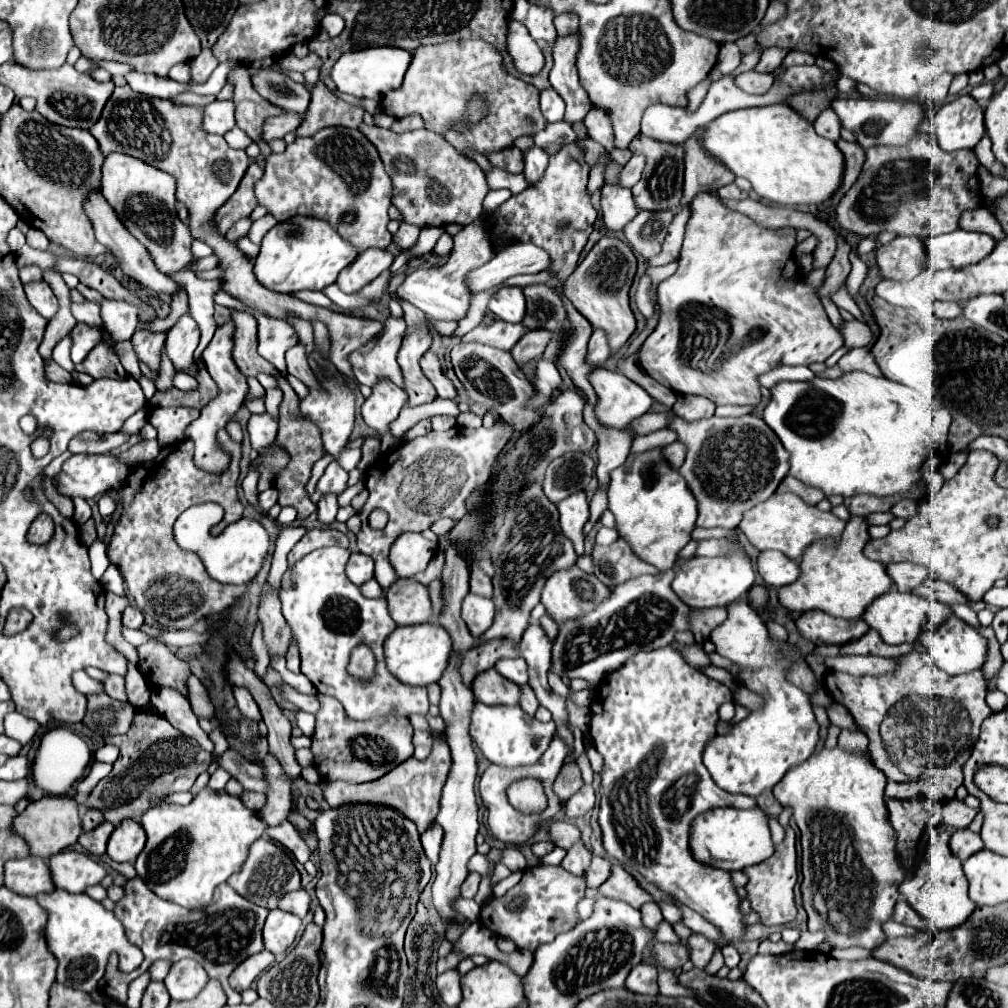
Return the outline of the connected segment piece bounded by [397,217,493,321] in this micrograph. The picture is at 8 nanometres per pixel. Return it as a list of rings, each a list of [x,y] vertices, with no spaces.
[[[479,217],[477,221],[473,221],[467,227],[463,227],[461,233],[457,233],[453,239],[455,239],[455,245],[451,249],[447,265],[443,265],[441,269],[413,271],[411,275],[407,275],[405,283],[397,291],[399,297],[407,299],[409,303],[413,303],[415,307],[419,307],[425,315],[429,315],[433,319],[461,321],[461,319],[467,317],[473,293],[471,293],[469,285],[465,283],[467,281],[465,277],[473,269],[485,265],[493,257],[493,245],[489,243],[489,235],[485,233],[485,219],[483,217]]]

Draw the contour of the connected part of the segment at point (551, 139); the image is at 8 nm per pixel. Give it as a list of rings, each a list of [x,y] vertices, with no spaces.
[[[559,121],[559,123],[549,123],[547,129],[543,129],[541,133],[535,135],[535,145],[541,149],[547,149],[551,145],[567,145],[573,143],[577,139],[575,131],[571,129],[569,123]]]

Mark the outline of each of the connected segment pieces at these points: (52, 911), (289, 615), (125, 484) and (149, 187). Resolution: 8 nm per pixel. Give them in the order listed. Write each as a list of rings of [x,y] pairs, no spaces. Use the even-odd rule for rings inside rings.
[[[55,889],[53,893],[37,895],[35,899],[47,911],[45,939],[47,939],[47,949],[57,959],[57,965],[59,965],[57,981],[61,985],[67,985],[71,989],[79,989],[85,993],[95,991],[99,979],[105,973],[105,965],[111,951],[119,953],[119,963],[123,973],[129,973],[141,965],[143,953],[127,941],[121,929],[121,923],[113,917],[111,911],[103,909],[97,901],[93,901],[85,893],[75,895],[75,893]]]
[[[325,547],[325,549],[317,549],[309,555],[305,555],[293,569],[293,587],[291,589],[281,589],[281,603],[283,603],[283,615],[291,627],[293,633],[293,643],[299,645],[301,651],[301,673],[309,677],[309,681],[315,685],[317,693],[335,697],[341,701],[341,705],[345,707],[345,713],[351,719],[357,721],[367,721],[379,715],[395,715],[395,717],[409,717],[413,713],[419,715],[427,715],[429,711],[429,699],[427,699],[427,689],[425,687],[413,687],[413,685],[405,685],[401,683],[397,677],[393,677],[387,667],[385,667],[385,657],[383,657],[383,641],[387,639],[387,635],[397,627],[395,621],[389,617],[387,605],[383,597],[377,599],[367,599],[361,595],[359,587],[353,585],[347,575],[345,575],[345,565],[349,559],[349,549],[343,547]],[[357,645],[367,645],[371,647],[371,651],[375,653],[377,665],[375,665],[375,673],[369,679],[355,679],[353,675],[349,675],[347,665],[351,659],[351,651]]]
[[[227,429],[219,431],[219,443],[231,455],[229,469],[221,475],[199,471],[193,465],[193,441],[185,439],[163,447],[153,461],[131,467],[129,475],[115,491],[121,503],[121,515],[115,521],[115,531],[107,545],[109,563],[121,571],[127,595],[133,597],[137,607],[165,629],[189,629],[199,619],[225,611],[239,595],[247,593],[247,585],[221,585],[207,577],[199,557],[183,551],[173,541],[173,523],[191,505],[213,501],[225,509],[225,517],[213,527],[215,533],[243,515],[243,505],[235,487],[239,479],[241,443],[235,443]]]
[[[111,153],[103,163],[101,193],[113,207],[125,229],[137,241],[141,241],[141,245],[145,245],[157,269],[161,269],[165,275],[187,269],[187,265],[195,259],[191,255],[193,237],[189,233],[189,227],[181,223],[175,211],[175,179],[169,173],[159,171],[131,155]]]

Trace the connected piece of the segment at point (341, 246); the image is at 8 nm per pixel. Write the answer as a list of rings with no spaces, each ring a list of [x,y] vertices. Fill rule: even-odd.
[[[293,217],[275,225],[263,239],[261,251],[255,261],[257,281],[275,293],[295,293],[301,289],[321,291],[337,281],[341,269],[345,269],[357,251],[339,237],[339,233],[327,223],[311,217]]]

